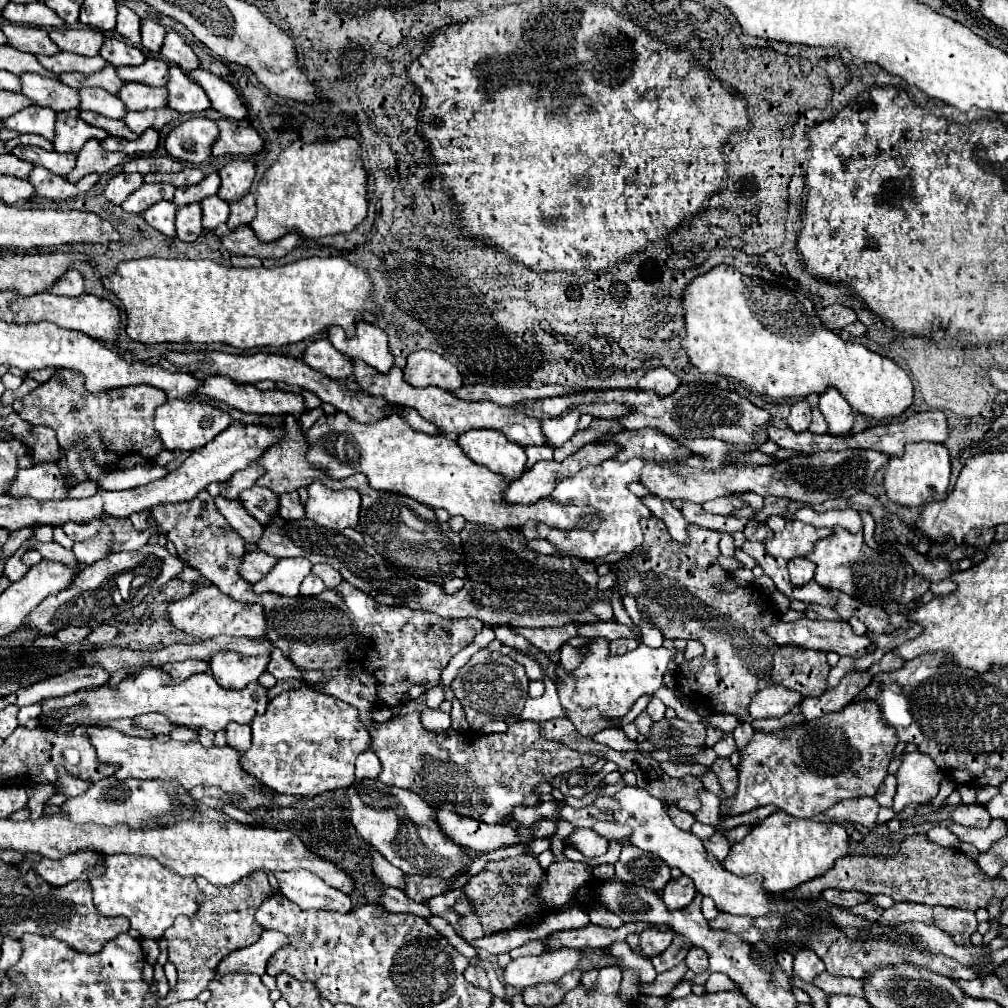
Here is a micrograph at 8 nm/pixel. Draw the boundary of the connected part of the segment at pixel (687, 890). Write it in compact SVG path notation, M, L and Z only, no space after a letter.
M682 875L682 877L678 877L678 879L670 879L668 885L666 885L664 891L662 891L662 899L664 899L664 903L666 903L666 907L668 907L670 911L674 911L674 909L684 909L686 905L692 903L694 895L696 895L694 883L692 883L692 879L688 879L686 875Z

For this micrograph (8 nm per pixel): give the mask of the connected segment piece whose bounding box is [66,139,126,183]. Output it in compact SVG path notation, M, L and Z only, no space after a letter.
M88 139L78 153L76 167L66 177L70 183L76 183L90 173L102 175L102 173L108 173L110 169L114 169L116 165L120 165L124 159L126 159L124 153L110 153L100 145L98 139Z

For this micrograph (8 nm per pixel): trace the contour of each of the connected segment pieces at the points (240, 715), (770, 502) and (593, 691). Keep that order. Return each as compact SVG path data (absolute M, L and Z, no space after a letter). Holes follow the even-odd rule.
M146 667L146 669L140 669L138 673L132 673L126 679L122 679L116 687L102 685L102 687L94 687L94 689L82 689L72 695L44 699L44 701L40 701L40 705L42 705L42 719L44 719L46 727L50 727L54 723L58 723L58 725L72 725L72 723L96 725L98 721L112 721L112 719L120 719L120 717L138 717L144 713L162 713L166 717L170 717L172 723L186 725L192 729L206 727L208 731L216 733L216 731L226 729L226 725L232 721L250 723L256 715L262 715L268 707L268 689L258 683L250 683L244 689L228 691L228 689L220 687L210 673L198 673L182 683L176 683L176 681L172 681L170 675L164 675L164 671L160 671L158 667ZM56 709L70 709L70 713L62 715L60 719L50 717L50 711L56 711Z
M764 497L764 509L760 513L764 517L756 517L756 519L760 523L764 523L770 515L784 515L786 509L788 509L788 503L790 503L790 499L786 499L786 497L780 497L780 499L776 499L776 497Z
M596 637L592 643L578 647L578 651L584 659L574 671L566 671L560 663L556 665L556 687L566 717L582 737L594 737L598 731L614 727L614 723L618 723L642 695L658 691L668 661L676 655L676 649L652 649L644 643L626 655L612 655L604 637Z

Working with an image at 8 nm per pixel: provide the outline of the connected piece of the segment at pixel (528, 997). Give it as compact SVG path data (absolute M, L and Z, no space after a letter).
M570 971L568 975L564 975L564 977L558 979L558 981L538 983L538 985L526 987L526 989L522 991L524 1003L526 1003L528 1007L536 1007L536 1005L554 1007L554 1005L560 1005L562 999L564 999L564 995L566 995L570 989L574 989L574 987L580 985L580 975L582 975L582 971Z

